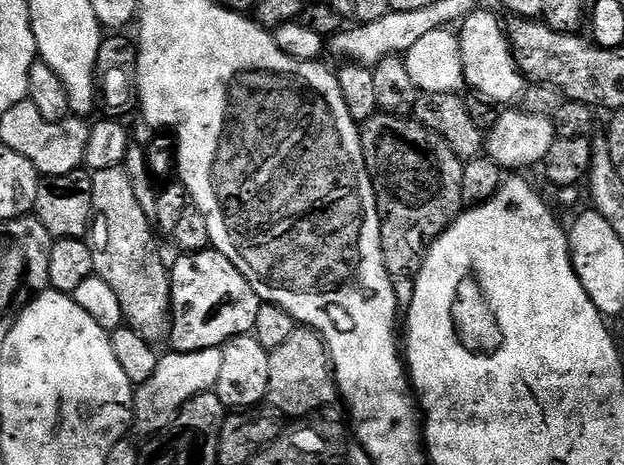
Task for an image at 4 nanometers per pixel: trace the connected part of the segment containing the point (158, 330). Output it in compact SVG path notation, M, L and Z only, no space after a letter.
M123 166L100 169L92 175L94 217L88 232L94 275L112 285L120 300L125 326L131 327L149 343L158 345L170 333L170 272L158 256L152 222L140 209L135 191Z

